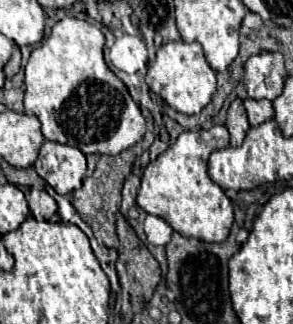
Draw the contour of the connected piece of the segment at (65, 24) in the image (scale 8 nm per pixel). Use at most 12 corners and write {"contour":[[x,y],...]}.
{"contour":[[64,17],[26,65],[48,141],[120,155],[146,133],[96,25]]}

